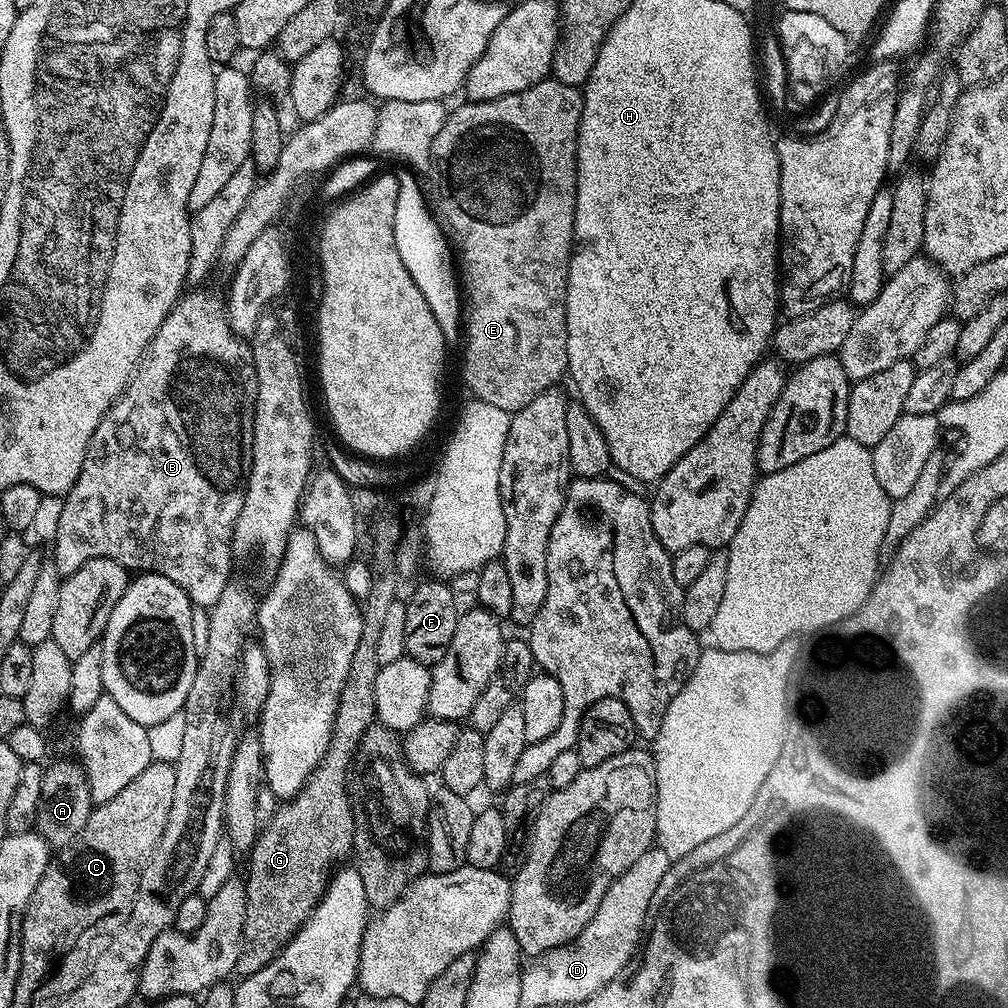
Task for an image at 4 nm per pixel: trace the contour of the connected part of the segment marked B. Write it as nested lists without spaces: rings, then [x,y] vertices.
[[[188,290],[177,300],[176,305],[166,314],[162,326],[158,326],[158,334],[146,346],[143,358],[137,362],[124,391],[112,403],[110,410],[98,422],[98,430],[94,430],[94,438],[90,438],[90,446],[86,450],[86,458],[82,462],[82,470],[68,492],[63,493],[64,505],[59,519],[58,542],[76,542],[78,562],[85,563],[94,558],[110,558],[122,567],[135,570],[137,573],[157,572],[170,582],[178,585],[191,598],[197,609],[210,610],[218,598],[222,598],[222,590],[230,583],[228,576],[232,572],[234,557],[232,554],[232,531],[238,514],[242,514],[242,504],[246,498],[248,479],[252,469],[252,451],[254,450],[254,418],[256,417],[256,399],[258,398],[258,378],[254,370],[252,349],[247,339],[234,334],[228,325],[228,310],[223,295],[216,292],[200,292],[204,290]]]

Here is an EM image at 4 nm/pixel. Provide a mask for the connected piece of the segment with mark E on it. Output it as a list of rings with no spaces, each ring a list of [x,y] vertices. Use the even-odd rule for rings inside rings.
[[[549,78],[549,79],[546,79],[546,80],[543,80],[543,81],[542,81],[542,82],[538,82],[538,83],[537,83],[537,84],[535,84],[535,85],[534,85],[534,86],[530,86],[530,87],[529,87],[529,88],[527,88],[527,89],[526,89],[526,90],[518,90],[518,94],[506,94],[506,95],[505,95],[505,96],[503,96],[503,97],[502,97],[502,98],[494,98],[494,99],[493,99],[493,100],[474,100],[474,101],[471,101],[471,102],[464,102],[464,105],[462,105],[462,106],[461,106],[461,108],[456,108],[456,109],[455,109],[455,108],[454,108],[454,107],[453,107],[453,108],[452,108],[452,109],[451,109],[451,111],[449,111],[449,114],[448,114],[448,117],[447,117],[447,118],[446,118],[446,122],[445,122],[445,123],[444,123],[444,125],[443,125],[443,126],[442,126],[442,130],[438,130],[438,138],[434,138],[434,146],[433,146],[433,147],[432,147],[432,162],[431,162],[431,165],[430,165],[430,171],[429,171],[429,172],[428,172],[428,173],[427,173],[427,175],[428,175],[428,174],[429,174],[429,176],[428,176],[428,186],[427,186],[427,182],[426,182],[426,199],[427,199],[427,207],[428,207],[428,209],[429,209],[429,211],[430,211],[430,212],[431,212],[431,214],[432,214],[432,216],[433,216],[433,218],[434,218],[434,219],[435,219],[435,220],[436,220],[436,222],[437,222],[437,226],[438,226],[438,227],[440,227],[440,228],[441,228],[441,230],[442,230],[442,231],[443,231],[443,232],[444,232],[444,236],[445,236],[445,238],[446,238],[446,239],[447,239],[447,240],[448,240],[448,243],[449,243],[449,245],[450,245],[450,247],[451,247],[451,251],[452,251],[452,252],[453,252],[453,253],[454,253],[454,260],[455,260],[455,263],[456,263],[456,264],[457,264],[457,265],[458,265],[458,272],[459,272],[459,276],[458,276],[458,280],[459,280],[459,283],[460,283],[460,284],[461,284],[461,285],[462,285],[462,312],[463,312],[463,316],[462,316],[462,345],[463,345],[463,344],[464,344],[464,380],[465,380],[465,382],[466,382],[466,383],[468,383],[468,388],[469,388],[469,390],[470,390],[470,391],[472,391],[472,393],[471,393],[471,395],[472,395],[472,396],[473,396],[473,397],[475,397],[475,399],[477,399],[477,400],[481,400],[481,401],[482,401],[482,402],[490,402],[490,406],[498,406],[498,407],[499,407],[499,408],[501,408],[501,409],[502,409],[502,410],[506,410],[506,411],[507,411],[507,412],[509,412],[509,414],[511,414],[511,413],[514,413],[514,412],[517,412],[517,411],[518,411],[518,410],[522,410],[522,406],[526,406],[526,405],[527,405],[527,404],[529,404],[529,403],[530,403],[530,402],[534,402],[534,398],[538,398],[538,394],[542,394],[542,393],[543,393],[543,392],[544,392],[544,391],[545,391],[545,390],[547,390],[547,389],[548,389],[548,388],[554,388],[554,387],[557,387],[557,385],[559,385],[559,384],[560,384],[560,383],[561,383],[561,382],[560,382],[560,381],[559,381],[559,380],[560,380],[560,379],[562,379],[562,378],[563,378],[563,379],[565,379],[565,376],[566,376],[566,373],[567,373],[567,371],[568,371],[568,335],[567,335],[567,334],[566,334],[566,294],[567,294],[567,293],[568,293],[568,267],[569,267],[569,266],[570,266],[570,262],[571,262],[571,261],[572,261],[572,249],[573,249],[573,247],[574,247],[574,241],[575,241],[575,238],[576,238],[576,143],[577,143],[577,142],[578,142],[578,130],[579,130],[579,129],[580,129],[580,115],[581,115],[581,114],[582,114],[582,102],[583,102],[583,101],[584,101],[584,98],[583,98],[583,95],[582,95],[582,92],[581,92],[581,89],[580,89],[580,88],[575,88],[575,87],[574,87],[574,86],[566,86],[566,82],[558,82],[558,81],[557,81],[557,80],[553,80],[553,79],[551,79],[551,78]]]

